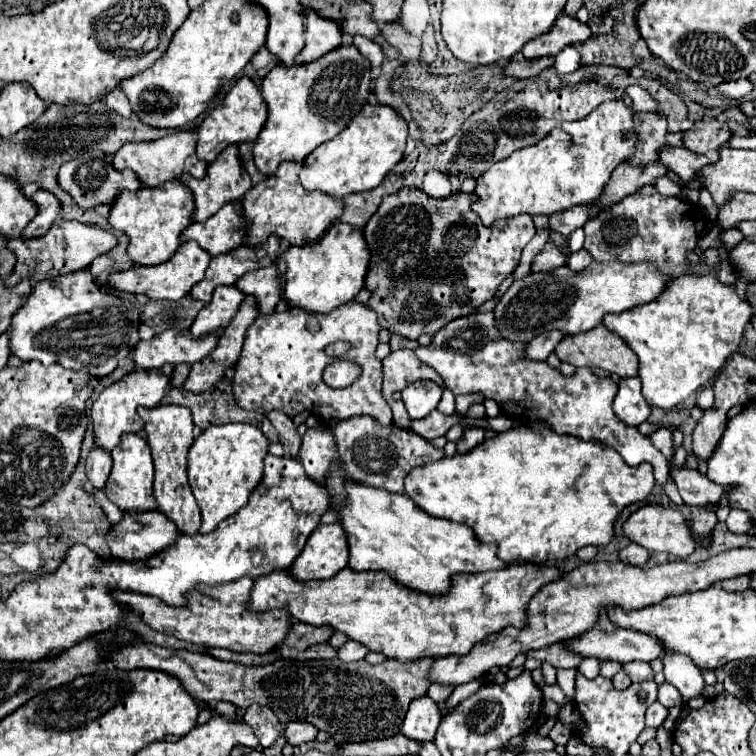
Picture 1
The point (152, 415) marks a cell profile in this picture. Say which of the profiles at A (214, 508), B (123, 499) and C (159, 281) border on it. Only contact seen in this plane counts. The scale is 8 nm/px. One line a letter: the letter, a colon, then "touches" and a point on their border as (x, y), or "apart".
A: touches (191, 486)
B: touches (153, 467)
C: apart

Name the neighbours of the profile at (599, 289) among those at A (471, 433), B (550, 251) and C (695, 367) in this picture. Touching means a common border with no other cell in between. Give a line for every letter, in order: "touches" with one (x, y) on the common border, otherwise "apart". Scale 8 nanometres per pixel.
A: apart
B: touches (551, 270)
C: touches (635, 306)

